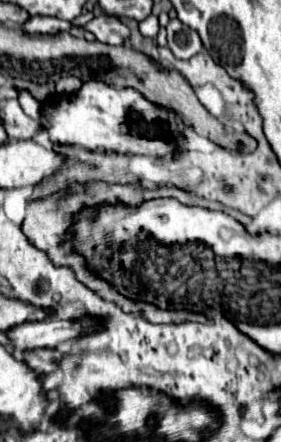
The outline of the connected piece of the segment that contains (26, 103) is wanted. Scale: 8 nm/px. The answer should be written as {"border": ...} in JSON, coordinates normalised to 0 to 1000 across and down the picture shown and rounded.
{"border":[[[68,201],[68,219],[60,219],[60,224],[68,224],[68,238],[75,238],[75,247],[89,251],[89,260],[103,260],[110,269],[132,274],[132,251],[139,251],[146,233],[139,233],[132,224],[117,224],[110,210],[89,206],[89,201]]]}

